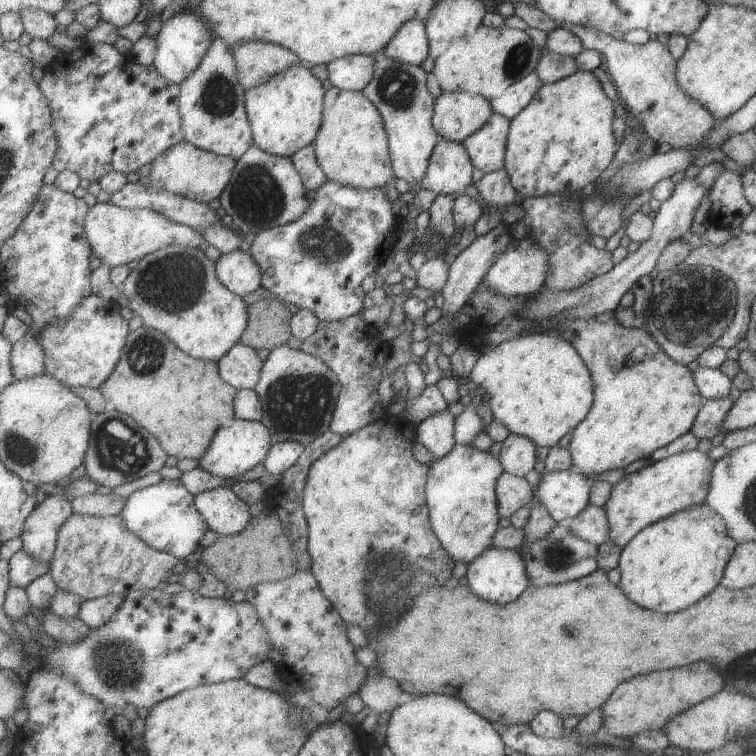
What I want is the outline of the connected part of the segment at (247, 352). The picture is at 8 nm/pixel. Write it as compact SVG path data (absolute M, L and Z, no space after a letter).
M237 343L220 361L221 376L237 390L255 389L262 377L264 361L255 347Z

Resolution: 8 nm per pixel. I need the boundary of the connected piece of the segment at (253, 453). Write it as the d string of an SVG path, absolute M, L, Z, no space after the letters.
M235 419L231 426L221 427L209 446L207 454L199 461L199 468L222 477L237 478L255 468L259 462L264 462L272 449L272 434L268 426L261 421L246 421Z

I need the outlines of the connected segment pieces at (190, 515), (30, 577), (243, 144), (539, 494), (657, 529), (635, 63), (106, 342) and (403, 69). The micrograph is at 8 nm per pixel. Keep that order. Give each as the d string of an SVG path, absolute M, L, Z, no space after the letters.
M162 479L156 485L131 493L121 516L128 529L154 549L171 553L180 559L191 556L210 529L204 514L197 508L196 496L186 489L181 479Z
M24 548L19 549L10 559L11 584L25 587L36 578L50 572L51 564L34 559Z
M216 37L207 51L201 66L181 84L180 113L184 122L184 135L187 141L196 147L218 155L229 155L238 160L255 144L252 122L246 109L247 90L240 81L239 70L233 52L228 44Z
M569 469L542 472L538 483L532 487L533 498L539 501L557 524L573 518L588 505L590 482L581 473L573 474Z
M691 505L647 525L625 543L618 558L618 584L641 608L665 614L679 612L719 585L735 545L723 519L709 505Z
M567 25L563 28L580 38L585 51L591 50L597 52L599 56L605 56L605 68L607 68L610 82L616 90L621 106L623 106L630 117L634 117L640 123L644 134L654 142L655 146L665 143L672 149L691 148L693 151L697 151L698 147L702 146L702 140L716 121L703 105L693 102L692 98L688 97L678 87L675 76L676 60L669 54L667 45L659 43L656 38L650 38L644 44L636 45L613 39L611 35L597 29L575 25Z
M93 293L73 309L71 317L45 325L36 338L45 351L47 373L70 387L99 389L115 372L130 332L119 304Z
M384 51L377 53L374 79L364 88L364 93L372 99L381 111L390 140L395 177L405 179L413 186L411 192L421 190L419 184L429 170L430 158L441 141L434 125L436 98L427 88L429 74L420 66L399 62Z

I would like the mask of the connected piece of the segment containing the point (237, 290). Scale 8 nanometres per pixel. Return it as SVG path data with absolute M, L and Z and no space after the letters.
M236 248L223 254L216 263L218 277L235 294L245 296L262 287L262 268L250 251Z

